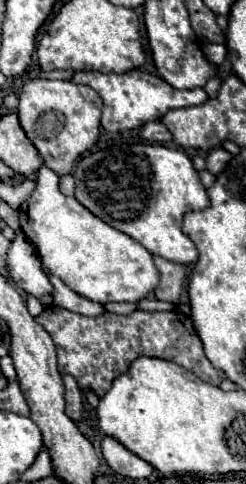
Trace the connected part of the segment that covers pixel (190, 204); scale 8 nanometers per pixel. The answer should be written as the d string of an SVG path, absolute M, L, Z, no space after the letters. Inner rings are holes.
M120 144L106 150L98 150L82 158L74 170L76 180L76 200L88 208L94 216L110 224L112 228L128 234L136 242L140 242L150 254L162 256L176 264L192 264L198 260L198 250L194 242L180 230L182 218L188 212L208 208L210 200L206 188L200 184L198 172L194 170L190 158L180 148L168 148L162 144Z

